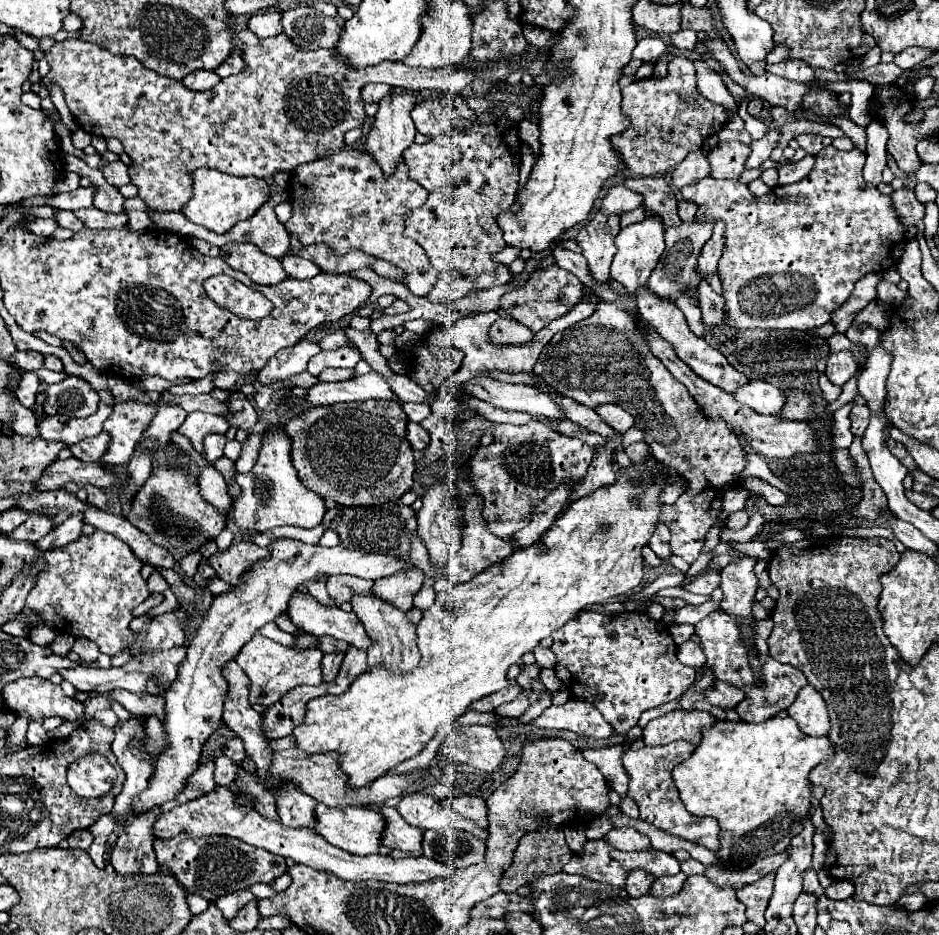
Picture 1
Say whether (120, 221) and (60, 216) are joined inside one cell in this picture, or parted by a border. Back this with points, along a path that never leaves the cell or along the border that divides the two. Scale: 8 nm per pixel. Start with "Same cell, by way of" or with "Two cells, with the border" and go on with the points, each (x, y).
Two cells, with the border (74, 212), (74, 214), (86, 225), (86, 228)

